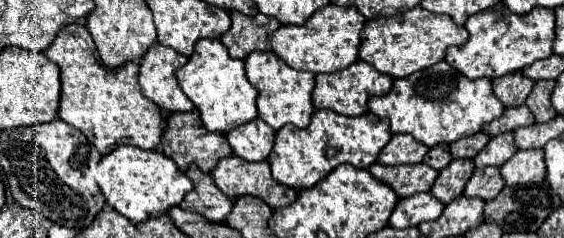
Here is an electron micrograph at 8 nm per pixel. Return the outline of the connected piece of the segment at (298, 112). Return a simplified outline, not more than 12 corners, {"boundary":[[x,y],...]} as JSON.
{"boundary":[[252,52],[258,118],[308,128],[314,74],[274,52]]}

